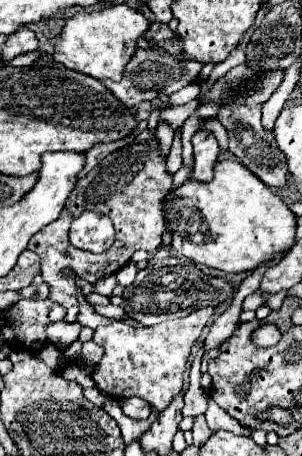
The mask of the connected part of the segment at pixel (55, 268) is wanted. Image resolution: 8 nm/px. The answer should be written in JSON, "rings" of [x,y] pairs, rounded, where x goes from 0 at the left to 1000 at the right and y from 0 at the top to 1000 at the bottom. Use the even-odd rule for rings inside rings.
{"rings":[[[497,305],[490,314],[444,314],[417,331],[391,327],[364,336],[331,362],[318,362],[278,393],[252,401],[252,414],[232,423],[219,454],[192,480],[185,493],[146,498],[126,515],[106,520],[93,546],[126,555],[139,564],[139,612],[166,629],[159,656],[205,669],[219,686],[219,704],[245,708],[258,695],[258,656],[252,656],[252,607],[318,621],[344,603],[384,599],[384,590],[411,586],[437,555],[457,546],[477,546],[490,555],[517,555],[536,537],[536,511],[550,507],[543,485],[543,432],[570,414],[570,384],[550,375],[550,353],[523,340],[523,309]],[[272,463],[325,463],[338,471],[358,471],[384,502],[384,524],[364,546],[344,555],[285,555],[225,529],[225,502],[232,485],[258,476]],[[238,594],[238,603],[212,603]]]}

